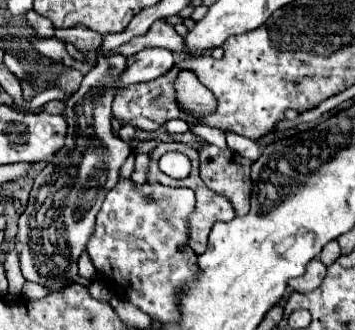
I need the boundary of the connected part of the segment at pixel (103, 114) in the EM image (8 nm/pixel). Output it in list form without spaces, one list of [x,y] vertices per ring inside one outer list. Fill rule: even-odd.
[[[121,53],[99,57],[97,65],[83,77],[75,95],[67,99],[69,135],[65,149],[35,177],[29,203],[19,217],[17,241],[21,243],[21,271],[27,281],[39,283],[51,293],[63,291],[77,275],[79,255],[95,229],[95,215],[103,197],[117,185],[119,169],[131,153],[111,129],[111,105],[119,91],[117,81],[127,69],[127,57]]]

